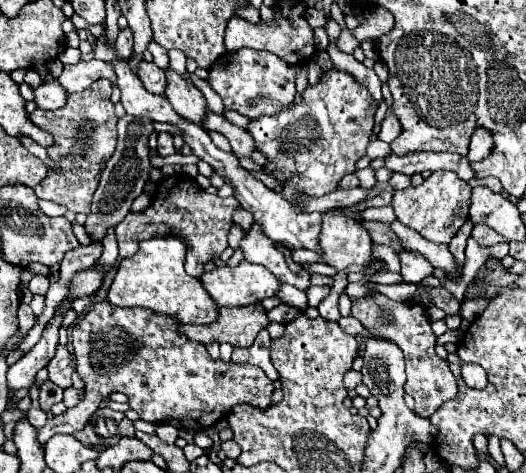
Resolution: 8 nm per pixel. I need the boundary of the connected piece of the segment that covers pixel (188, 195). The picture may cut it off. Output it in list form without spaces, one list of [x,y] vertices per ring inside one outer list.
[[[176,173],[170,177],[162,177],[156,183],[156,193],[148,209],[138,213],[128,213],[122,223],[116,225],[116,239],[120,257],[132,257],[138,251],[138,241],[152,237],[176,237],[186,245],[186,273],[192,277],[200,277],[204,273],[204,265],[220,259],[222,251],[228,247],[228,231],[234,225],[232,215],[242,209],[236,197],[218,197],[210,195],[200,185],[184,175]]]

